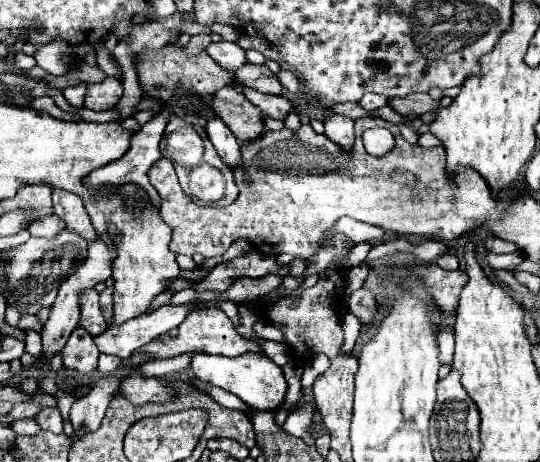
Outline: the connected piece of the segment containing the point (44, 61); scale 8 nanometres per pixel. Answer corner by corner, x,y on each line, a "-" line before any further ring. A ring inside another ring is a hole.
53,42
53,44
47,44
47,46
39,48
39,50
35,52
37,66
41,66
41,68
47,70
47,72
51,72
53,76
65,74
67,68
65,68
65,64
61,62
61,56
59,56
63,50
65,50
65,46
59,44
59,42

